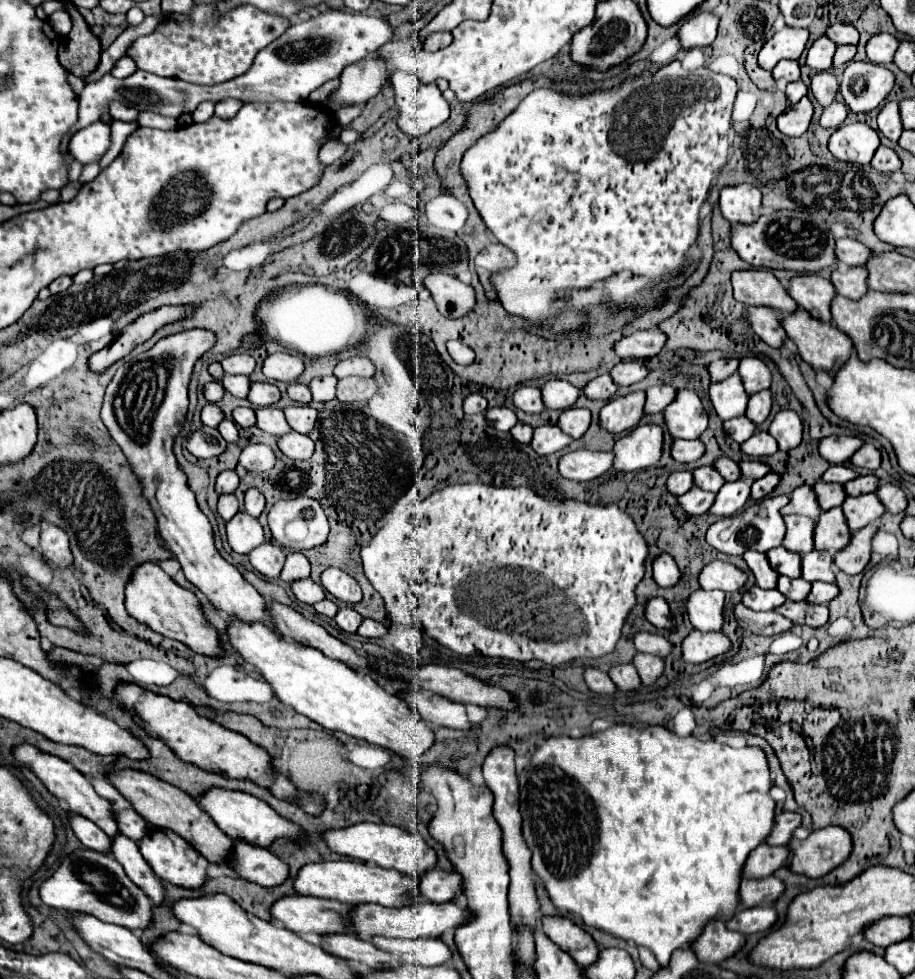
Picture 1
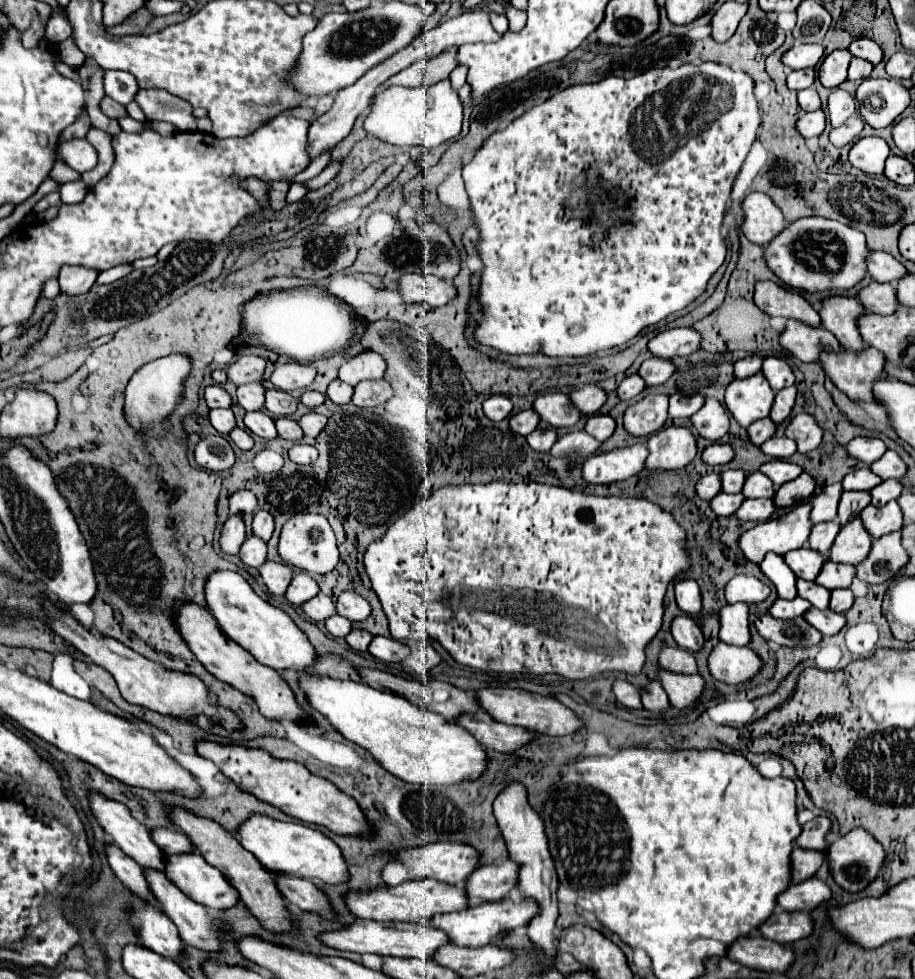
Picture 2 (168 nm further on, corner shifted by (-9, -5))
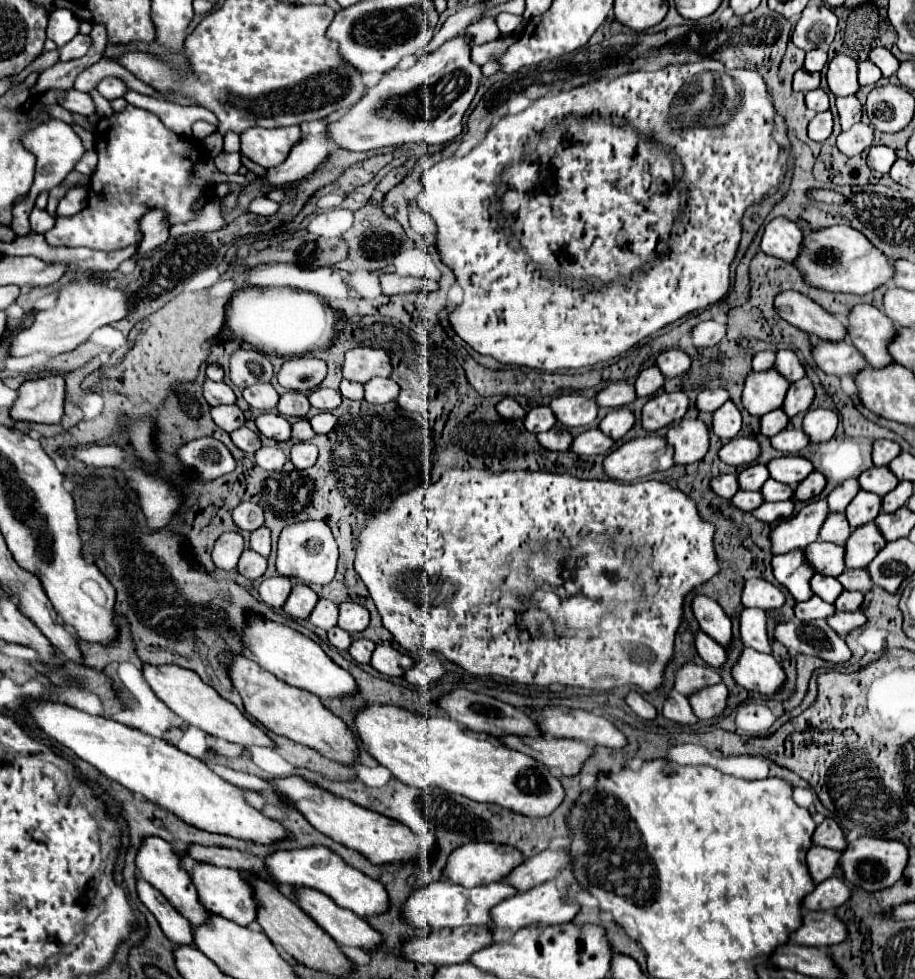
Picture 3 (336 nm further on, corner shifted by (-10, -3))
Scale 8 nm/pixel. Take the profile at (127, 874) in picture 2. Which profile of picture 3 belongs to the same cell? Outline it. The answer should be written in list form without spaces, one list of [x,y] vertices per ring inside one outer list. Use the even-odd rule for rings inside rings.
[[[138,879],[138,895],[140,895],[140,901],[158,919],[164,935],[174,945],[194,945],[194,933],[190,923],[186,923],[178,913],[174,913],[174,909],[166,903],[166,899],[162,899],[162,895],[158,895],[158,891],[154,891],[154,887]]]

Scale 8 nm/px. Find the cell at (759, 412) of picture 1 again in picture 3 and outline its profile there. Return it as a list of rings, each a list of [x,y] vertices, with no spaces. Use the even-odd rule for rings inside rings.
[[[804,377],[804,379],[790,385],[790,391],[786,395],[786,401],[784,401],[782,409],[786,411],[788,417],[794,417],[796,413],[808,411],[812,401],[814,401],[814,385],[808,377]]]

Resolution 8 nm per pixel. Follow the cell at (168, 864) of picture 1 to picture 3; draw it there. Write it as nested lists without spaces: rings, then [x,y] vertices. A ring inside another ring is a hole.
[[[194,863],[192,871],[190,871],[192,879],[194,879],[194,885],[198,887],[198,895],[202,899],[202,905],[216,913],[216,915],[222,915],[226,917],[228,921],[234,921],[242,927],[250,925],[252,921],[256,921],[256,901],[254,901],[254,887],[252,883],[248,883],[248,879],[244,879],[238,871],[234,869],[222,869],[222,867],[214,867],[214,865],[208,865],[208,863]]]

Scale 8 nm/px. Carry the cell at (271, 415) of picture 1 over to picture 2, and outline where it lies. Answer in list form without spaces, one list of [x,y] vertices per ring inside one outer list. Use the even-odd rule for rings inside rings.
[[[289,417],[275,419],[275,427],[277,427],[279,437],[283,437],[283,439],[291,439],[291,441],[301,441],[303,439],[301,427],[297,425],[297,421],[293,421]]]

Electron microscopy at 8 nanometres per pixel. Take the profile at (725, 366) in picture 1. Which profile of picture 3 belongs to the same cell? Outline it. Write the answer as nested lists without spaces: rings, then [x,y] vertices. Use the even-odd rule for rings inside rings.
[[[762,351],[762,353],[756,353],[754,355],[752,367],[754,367],[754,371],[768,371],[768,369],[774,367],[774,361],[776,361],[776,353]]]

